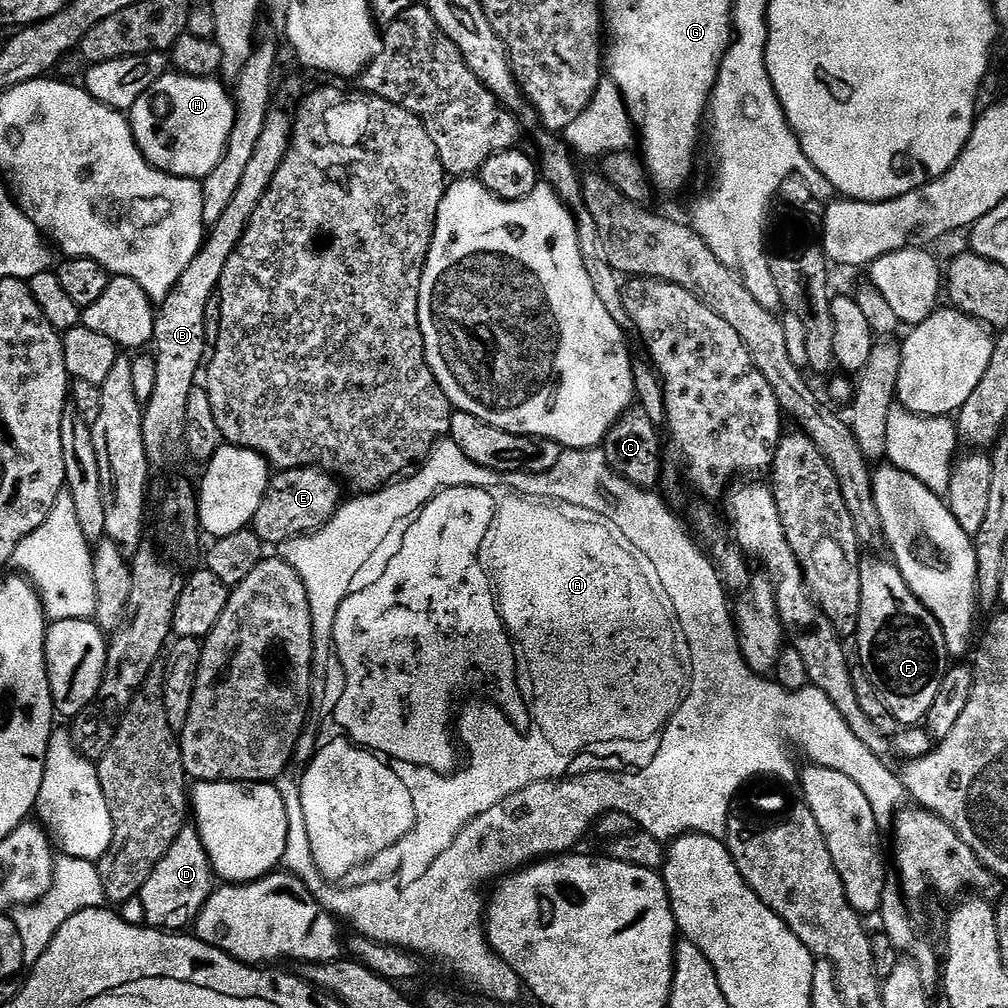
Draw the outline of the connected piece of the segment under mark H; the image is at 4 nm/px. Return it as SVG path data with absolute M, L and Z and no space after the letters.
M172 70L167 76L155 80L150 90L146 90L146 94L142 94L138 102L134 102L130 110L132 133L140 152L153 168L167 172L170 176L203 181L204 177L210 174L210 170L214 170L214 166L222 162L222 154L234 130L236 101L233 93L229 89L227 92L218 81L219 79L211 76L184 76Z

